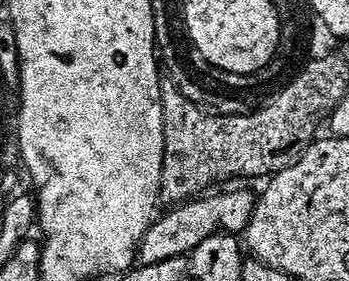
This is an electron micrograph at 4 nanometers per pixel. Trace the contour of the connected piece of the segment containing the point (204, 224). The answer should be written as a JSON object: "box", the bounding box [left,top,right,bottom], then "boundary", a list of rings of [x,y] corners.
{"box":[137,187,254,263],"boundary":[[[237,187],[234,191],[217,191],[194,197],[180,205],[168,208],[166,215],[158,214],[150,223],[147,233],[143,233],[141,243],[137,246],[137,259],[141,263],[158,263],[168,259],[179,259],[188,256],[201,241],[213,234],[229,234],[236,236],[244,232],[251,221],[254,192],[245,187]]]}

